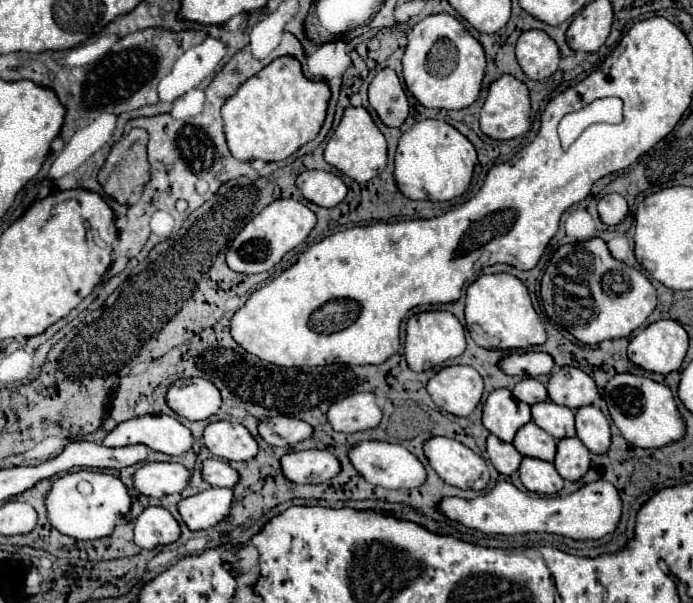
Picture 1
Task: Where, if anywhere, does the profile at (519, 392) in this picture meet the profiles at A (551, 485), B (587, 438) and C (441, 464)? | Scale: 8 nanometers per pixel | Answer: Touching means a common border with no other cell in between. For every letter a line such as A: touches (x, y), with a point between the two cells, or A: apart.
A: apart
B: apart
C: apart

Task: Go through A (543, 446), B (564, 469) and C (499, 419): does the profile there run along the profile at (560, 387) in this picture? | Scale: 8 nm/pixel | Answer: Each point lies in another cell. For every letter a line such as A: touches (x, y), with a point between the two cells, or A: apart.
A: apart
B: apart
C: apart

